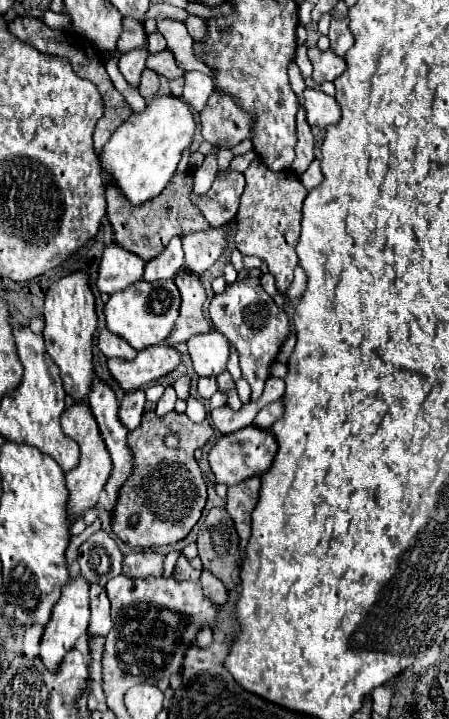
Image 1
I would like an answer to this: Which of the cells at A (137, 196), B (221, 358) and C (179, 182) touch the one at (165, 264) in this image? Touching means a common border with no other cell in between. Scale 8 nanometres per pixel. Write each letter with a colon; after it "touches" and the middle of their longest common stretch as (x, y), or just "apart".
A: apart
B: apart
C: touches (166, 246)

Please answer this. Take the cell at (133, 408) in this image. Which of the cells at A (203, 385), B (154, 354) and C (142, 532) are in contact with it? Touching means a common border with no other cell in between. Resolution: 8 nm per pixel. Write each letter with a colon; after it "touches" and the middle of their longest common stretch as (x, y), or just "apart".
A: apart
B: touches (136, 389)
C: touches (140, 423)

